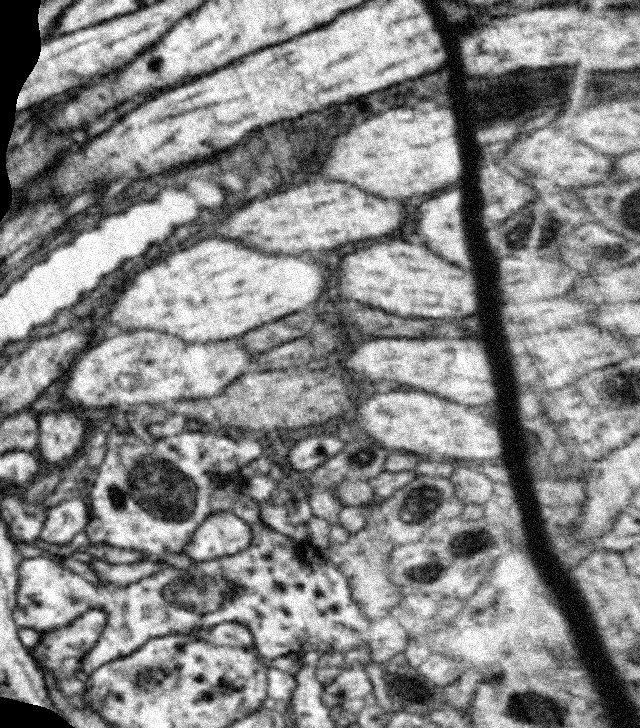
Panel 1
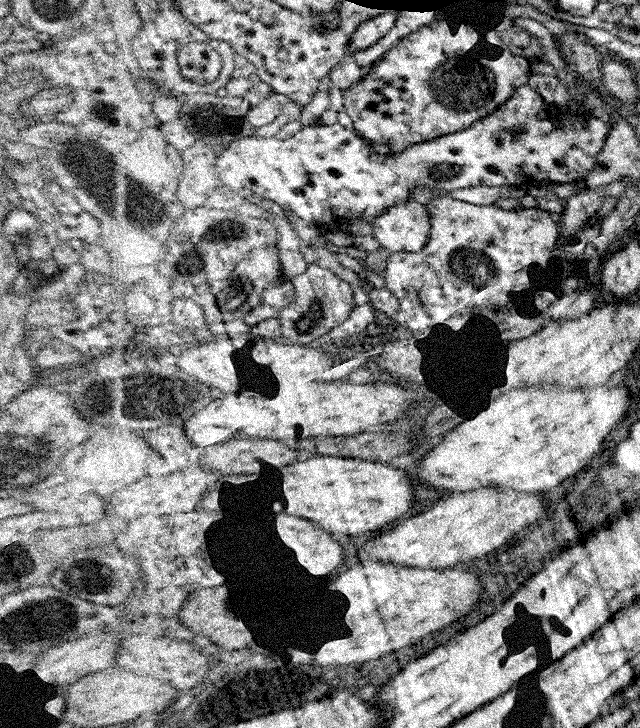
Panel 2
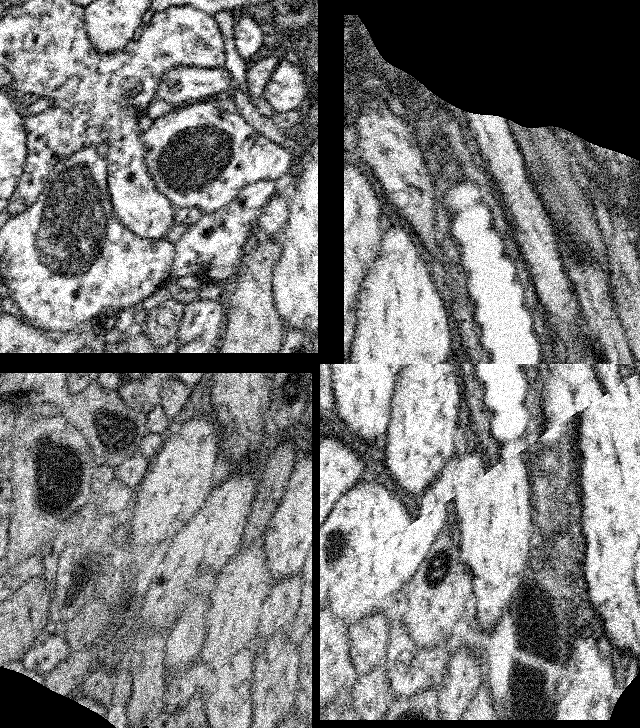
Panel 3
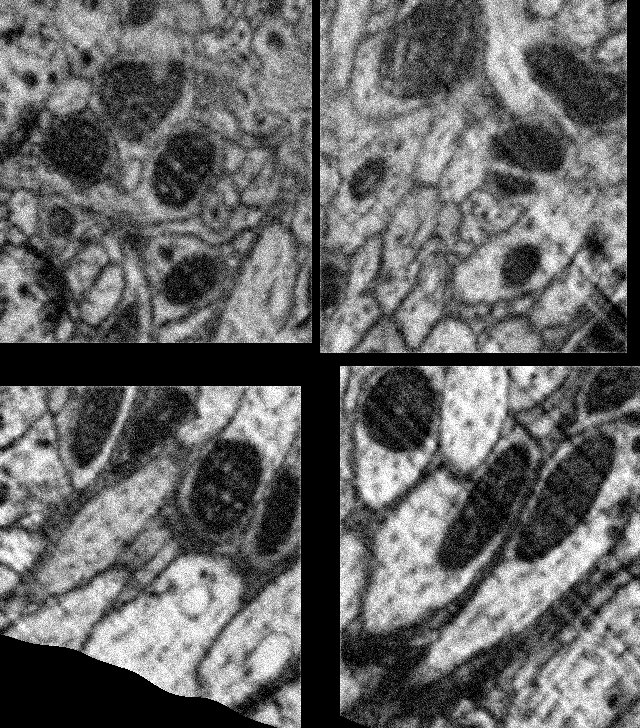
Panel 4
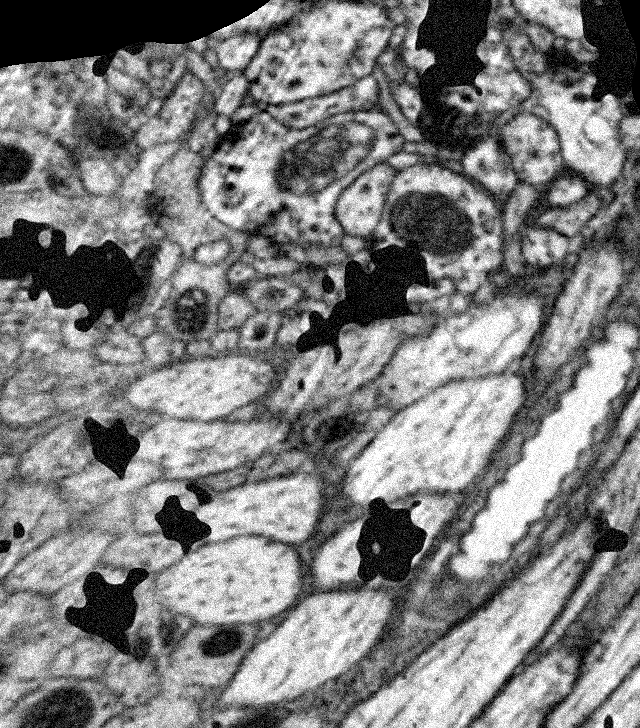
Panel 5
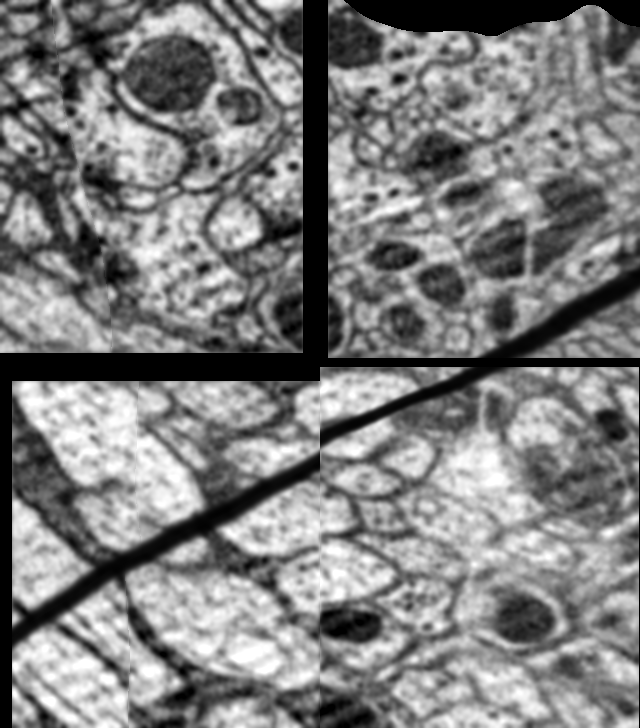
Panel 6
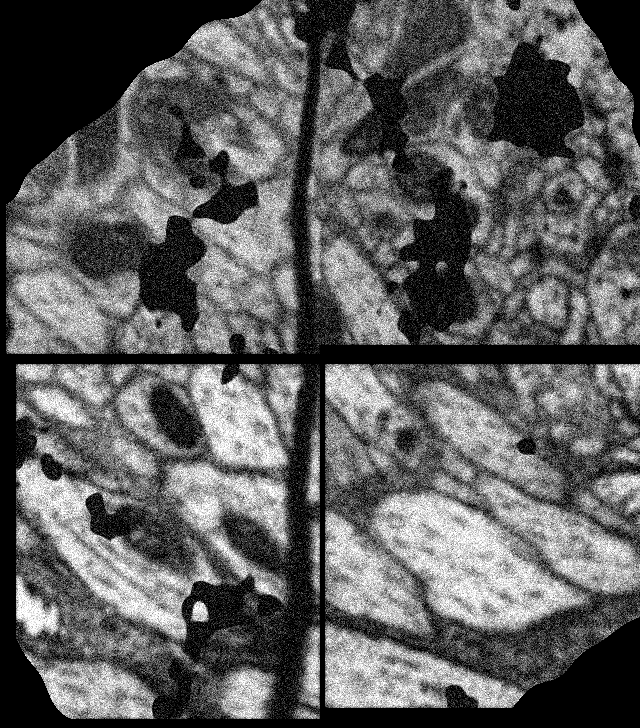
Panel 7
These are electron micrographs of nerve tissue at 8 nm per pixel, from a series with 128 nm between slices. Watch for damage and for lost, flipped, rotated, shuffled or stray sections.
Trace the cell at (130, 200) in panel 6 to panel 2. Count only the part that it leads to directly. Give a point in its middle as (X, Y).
(480, 196)

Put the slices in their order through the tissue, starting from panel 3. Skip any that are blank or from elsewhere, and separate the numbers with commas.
3, 5, 1, 2, 6, 7, 4

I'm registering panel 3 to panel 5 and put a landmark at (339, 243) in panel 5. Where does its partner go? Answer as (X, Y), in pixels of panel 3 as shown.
(148, 247)

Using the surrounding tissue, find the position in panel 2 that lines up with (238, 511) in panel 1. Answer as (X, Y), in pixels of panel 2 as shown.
(403, 264)

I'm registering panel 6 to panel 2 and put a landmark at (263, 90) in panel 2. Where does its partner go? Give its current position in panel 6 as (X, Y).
(398, 117)

